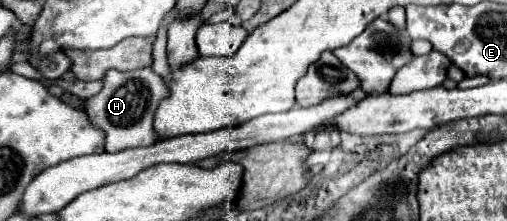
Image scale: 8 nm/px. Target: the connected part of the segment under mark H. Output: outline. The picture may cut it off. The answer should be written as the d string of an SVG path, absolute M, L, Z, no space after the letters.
M151 67L135 71L109 69L103 77L103 89L97 95L85 99L85 111L91 117L91 121L105 131L107 151L143 147L153 145L157 141L157 135L153 131L153 113L165 95L167 87Z

